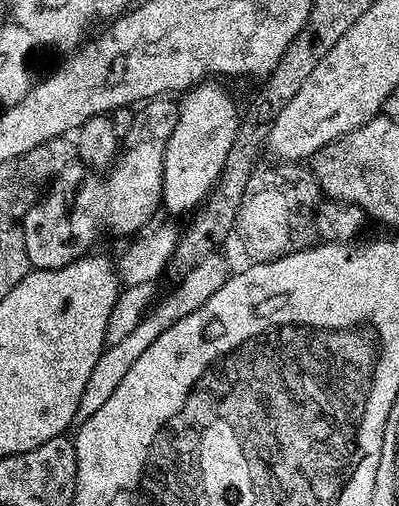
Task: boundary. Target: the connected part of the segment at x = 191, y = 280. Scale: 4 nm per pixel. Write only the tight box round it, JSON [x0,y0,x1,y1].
[77,252,231,420]

